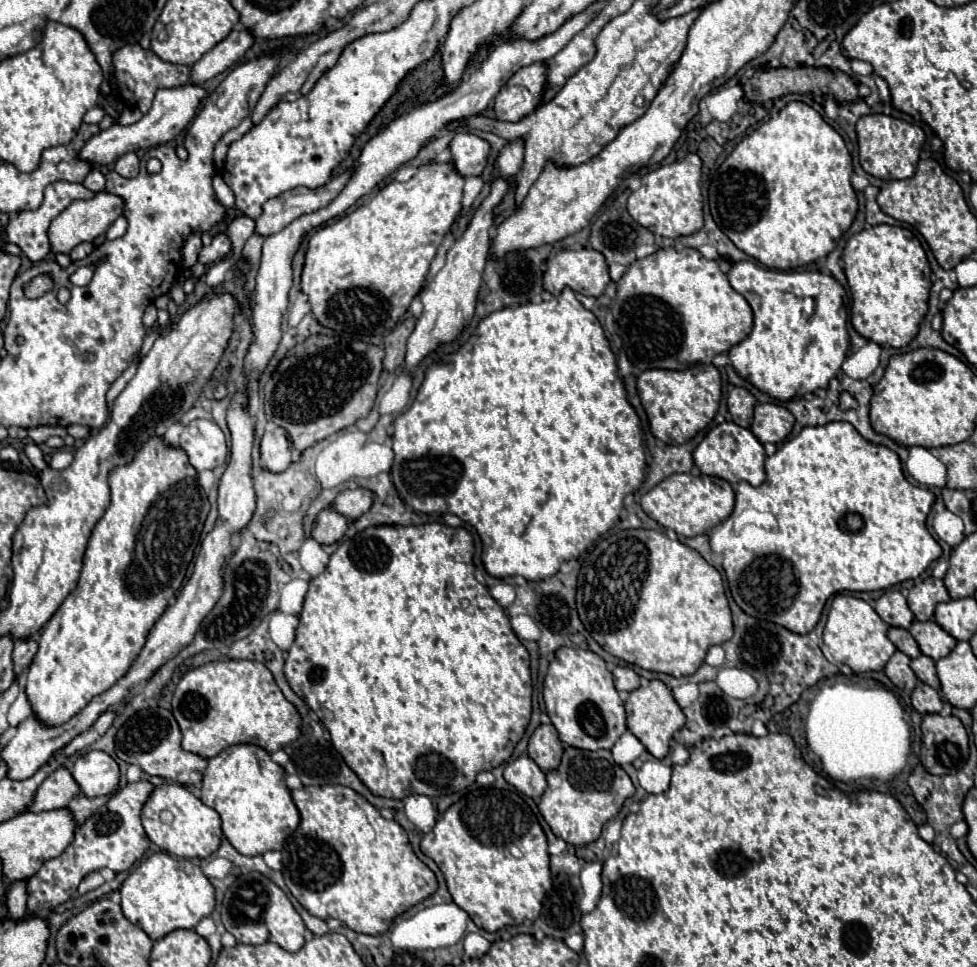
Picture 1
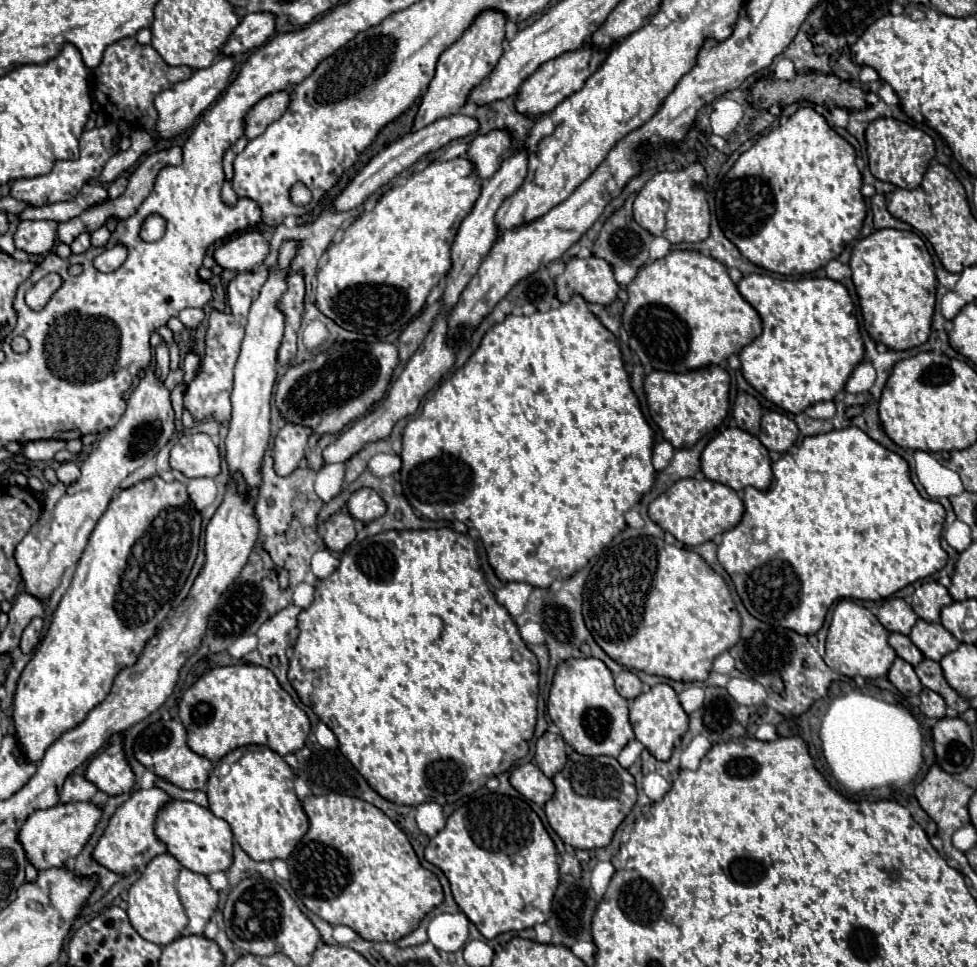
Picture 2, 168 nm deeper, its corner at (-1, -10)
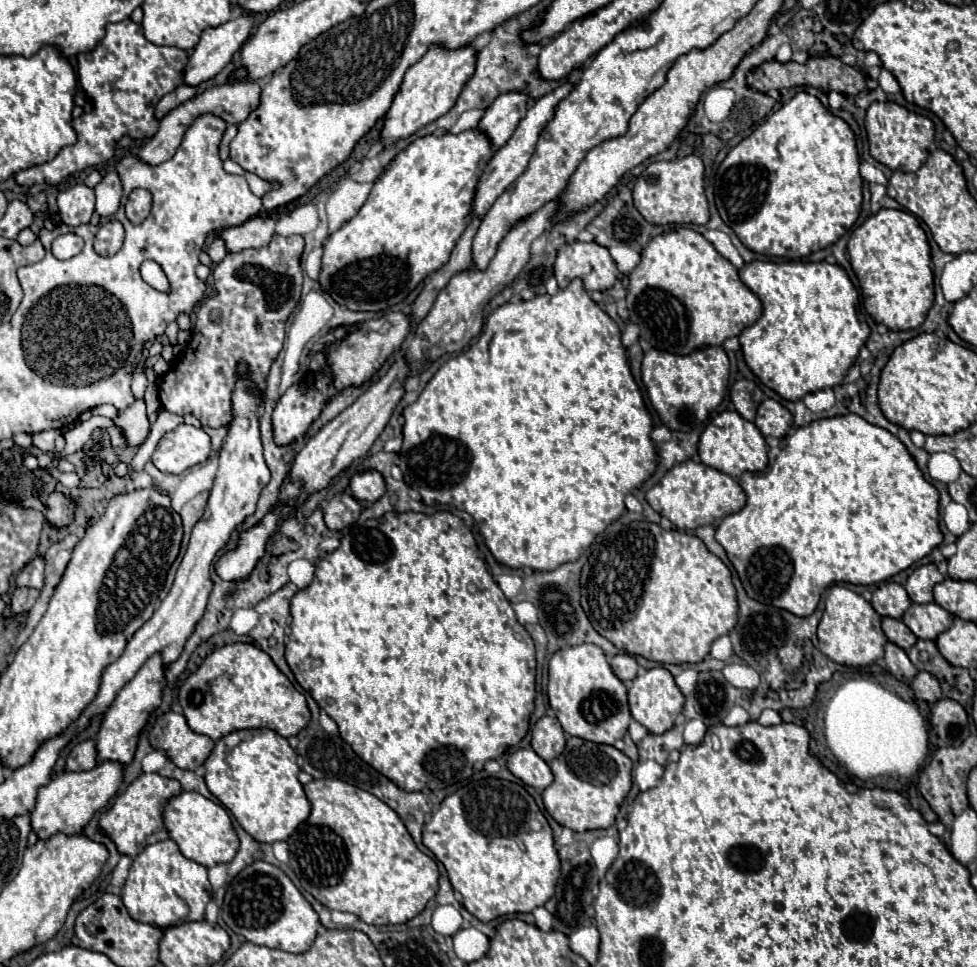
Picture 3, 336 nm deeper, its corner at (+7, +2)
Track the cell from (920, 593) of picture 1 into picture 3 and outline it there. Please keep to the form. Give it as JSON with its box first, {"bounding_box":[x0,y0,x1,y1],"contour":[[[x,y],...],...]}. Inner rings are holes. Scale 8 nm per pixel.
{"bounding_box":[906,563,944,603],"contour":[[[928,563],[912,571],[912,575],[906,581],[906,591],[914,603],[930,603],[934,585],[942,581],[944,581],[944,575],[936,569],[936,565]]]}

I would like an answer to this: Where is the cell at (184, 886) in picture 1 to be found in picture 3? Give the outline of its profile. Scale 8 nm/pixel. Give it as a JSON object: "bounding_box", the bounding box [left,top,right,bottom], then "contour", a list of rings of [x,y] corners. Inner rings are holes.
{"bounding_box":[122,839,212,927],"contour":[[[166,839],[148,845],[132,863],[126,885],[122,887],[122,901],[132,919],[156,927],[170,927],[184,921],[204,919],[204,899],[212,899],[208,869],[192,859],[186,859],[176,841]]]}

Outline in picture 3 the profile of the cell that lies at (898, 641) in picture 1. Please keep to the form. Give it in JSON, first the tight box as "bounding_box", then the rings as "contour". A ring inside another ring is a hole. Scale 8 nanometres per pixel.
{"bounding_box":[882,617,916,651],"contour":[[[884,617],[882,619],[882,629],[886,633],[886,637],[896,643],[898,647],[902,647],[904,651],[908,651],[914,643],[916,643],[916,635],[900,621],[900,619],[892,619],[892,617]]]}

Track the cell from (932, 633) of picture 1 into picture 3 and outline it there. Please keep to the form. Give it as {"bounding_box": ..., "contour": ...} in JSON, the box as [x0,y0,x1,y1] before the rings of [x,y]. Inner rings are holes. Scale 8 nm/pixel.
{"bounding_box":[902,601,954,639],"contour":[[[932,601],[924,605],[912,603],[904,613],[902,621],[918,639],[936,639],[938,633],[944,633],[946,629],[950,629],[954,617],[938,603]]]}

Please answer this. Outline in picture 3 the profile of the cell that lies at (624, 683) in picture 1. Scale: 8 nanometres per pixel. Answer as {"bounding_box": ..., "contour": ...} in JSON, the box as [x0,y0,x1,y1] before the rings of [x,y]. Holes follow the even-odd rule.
{"bounding_box":[610,653,638,681],"contour":[[[618,653],[610,659],[610,667],[614,671],[614,675],[622,681],[632,681],[638,675],[638,663],[632,655],[628,653]]]}

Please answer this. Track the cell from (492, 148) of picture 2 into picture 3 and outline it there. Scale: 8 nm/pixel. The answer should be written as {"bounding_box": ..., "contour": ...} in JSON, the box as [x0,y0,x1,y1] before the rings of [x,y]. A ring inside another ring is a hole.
{"bounding_box":[478,91,530,149],"contour":[[[510,91],[494,99],[492,105],[488,105],[478,127],[490,137],[494,149],[502,147],[512,137],[516,125],[526,115],[528,101],[530,97],[526,93]]]}

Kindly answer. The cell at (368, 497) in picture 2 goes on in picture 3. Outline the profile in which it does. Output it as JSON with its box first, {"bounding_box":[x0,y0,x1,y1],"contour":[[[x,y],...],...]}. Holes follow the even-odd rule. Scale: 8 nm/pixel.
{"bounding_box":[350,471,386,503],"contour":[[[364,471],[364,473],[356,473],[352,475],[350,479],[350,491],[352,495],[358,499],[358,501],[364,501],[364,503],[374,503],[378,501],[384,491],[386,491],[386,485],[384,485],[384,477],[378,473],[378,471]]]}

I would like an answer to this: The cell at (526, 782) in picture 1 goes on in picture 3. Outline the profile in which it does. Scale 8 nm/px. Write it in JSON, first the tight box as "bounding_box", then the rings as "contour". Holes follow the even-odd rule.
{"bounding_box":[508,749,554,789],"contour":[[[516,749],[508,757],[508,769],[526,785],[536,789],[546,789],[554,779],[548,763],[538,757],[534,749]]]}

